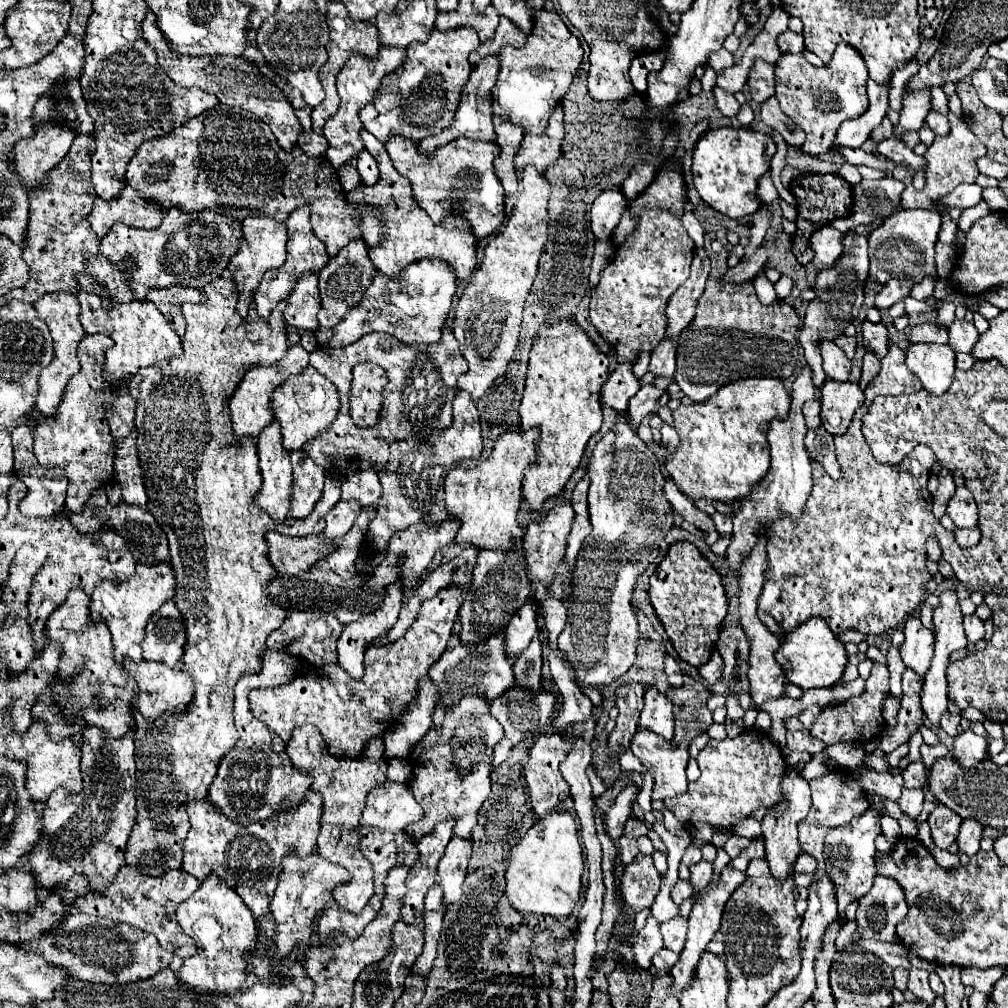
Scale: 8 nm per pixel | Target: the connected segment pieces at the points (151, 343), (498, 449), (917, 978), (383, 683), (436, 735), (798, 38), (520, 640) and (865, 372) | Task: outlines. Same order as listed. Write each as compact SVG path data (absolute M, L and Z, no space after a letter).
M80 293L78 301L82 305L80 321L86 333L104 333L114 339L114 347L106 351L106 365L104 371L108 371L108 381L128 381L140 367L154 365L162 359L170 359L182 353L180 349L180 337L170 327L168 319L154 307L150 301L132 301L126 305L112 303L112 309L106 311L100 303L100 297L92 293Z
M510 429L502 433L492 453L486 461L478 465L456 465L448 471L444 489L446 489L446 511L450 517L458 519L460 531L456 535L458 541L468 541L476 549L512 549L512 539L522 537L522 529L518 527L516 513L522 499L522 475L528 465L534 463L534 439L540 435L538 429Z
M912 969L910 971L910 979L908 979L908 989L924 1003L932 1005L936 995L934 991L930 989L930 983L928 983L928 971L922 971L922 969Z
M460 587L440 589L436 597L426 599L404 637L384 647L370 647L364 653L362 679L352 679L338 665L324 665L304 677L296 677L292 683L250 691L252 713L284 743L292 737L294 727L310 723L320 729L332 755L340 759L356 759L356 755L364 749L364 743L372 739L372 735L384 733L386 725L396 723L404 707L416 697L416 679L426 675L444 653L462 601L464 597Z
M470 695L470 697L464 697L460 703L456 703L452 707L444 707L444 709L446 709L446 715L444 715L442 727L436 729L432 725L428 729L428 733L424 735L424 739L420 743L416 743L414 751L410 753L410 765L412 765L410 787L412 787L416 801L424 809L422 821L408 827L408 835L416 841L420 837L432 833L434 825L448 819L448 817L456 819L456 825L454 825L456 835L464 835L464 837L472 835L472 829L474 829L476 817L478 817L478 809L482 807L482 803L490 795L490 773L492 773L494 745L502 739L502 725L498 723L496 717L490 715L490 703L484 697Z
M788 29L778 37L778 47L782 49L782 53L802 53L804 51L804 35Z
M527 602L510 619L510 623L506 627L506 651L508 651L508 655L512 655L512 659L516 659L524 651L524 647L528 647L528 643L532 641L532 637L538 631L536 609L534 602Z
M870 351L864 355L864 365L862 365L862 379L860 379L860 387L862 389L866 389L868 387L868 383L878 375L878 371L880 371L880 363L872 363L872 355L870 355Z

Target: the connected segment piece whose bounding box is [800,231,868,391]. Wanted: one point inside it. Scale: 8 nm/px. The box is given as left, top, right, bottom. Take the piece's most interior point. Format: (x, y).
(840, 290)

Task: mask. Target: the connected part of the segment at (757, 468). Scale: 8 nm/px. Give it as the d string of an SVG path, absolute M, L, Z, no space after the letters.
M752 377L752 379L740 379L732 381L720 391L716 391L712 397L708 397L702 403L692 403L688 407L680 405L674 415L674 429L680 435L680 447L678 451L668 459L666 467L678 485L680 491L684 491L690 499L706 499L706 501L738 501L750 495L752 485L758 483L768 473L770 463L770 447L766 441L768 423L772 419L784 419L788 415L790 407L790 395L780 379L772 377Z

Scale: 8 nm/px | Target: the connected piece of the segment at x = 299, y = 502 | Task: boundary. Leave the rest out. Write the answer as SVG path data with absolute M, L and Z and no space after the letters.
M302 449L292 451L292 467L294 467L294 481L292 481L288 517L306 519L322 495L324 469L318 467L318 463L314 463Z

